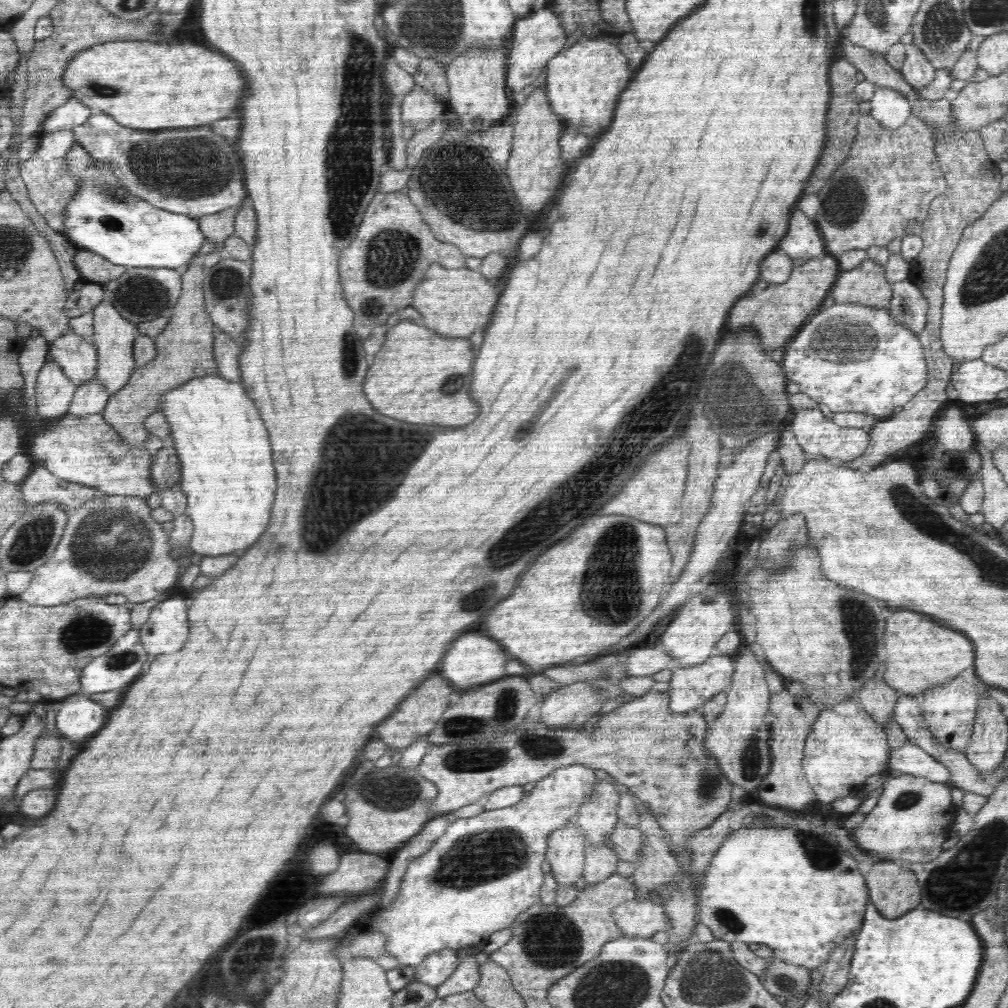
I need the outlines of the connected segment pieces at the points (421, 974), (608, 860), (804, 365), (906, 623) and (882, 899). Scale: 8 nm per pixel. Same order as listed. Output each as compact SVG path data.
M444 948L440 952L428 955L419 966L414 967L416 982L440 986L448 977L459 968L456 948Z
M587 844L584 858L583 876L587 885L598 884L616 873L616 866L620 859L610 844L600 844L600 846Z
M836 304L827 308L820 308L812 314L808 320L801 326L799 331L793 336L793 340L787 344L784 349L784 356L781 362L784 367L784 372L788 381L796 383L802 393L808 395L812 400L820 404L826 404L833 413L862 413L875 416L877 420L882 420L886 417L892 416L897 410L902 408L915 394L918 394L927 383L927 362L924 354L924 347L920 344L920 340L916 335L907 328L894 320L894 317L886 308L872 308L871 306L864 306L863 304Z
M898 610L886 624L884 644L888 648L884 680L900 695L910 697L924 693L933 687L946 685L975 663L974 644L960 632L946 630L934 624L918 612Z
M888 858L874 860L865 879L869 900L884 918L895 919L921 907L917 876L907 865Z

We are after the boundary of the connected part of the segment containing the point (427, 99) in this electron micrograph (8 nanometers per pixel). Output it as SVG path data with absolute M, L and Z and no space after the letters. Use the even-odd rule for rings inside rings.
M415 86L402 98L401 120L403 126L413 126L417 133L428 128L434 119L448 109L447 102L430 96L423 88Z

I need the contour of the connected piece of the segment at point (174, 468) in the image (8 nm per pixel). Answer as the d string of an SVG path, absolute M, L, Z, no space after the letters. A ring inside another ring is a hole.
M173 446L160 449L151 459L151 480L154 486L163 491L181 482L181 464Z

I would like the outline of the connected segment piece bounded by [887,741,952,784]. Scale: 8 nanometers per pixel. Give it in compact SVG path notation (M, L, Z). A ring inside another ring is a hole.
M907 741L904 745L891 750L888 773L923 776L932 782L949 784L952 773L948 767L916 744Z

